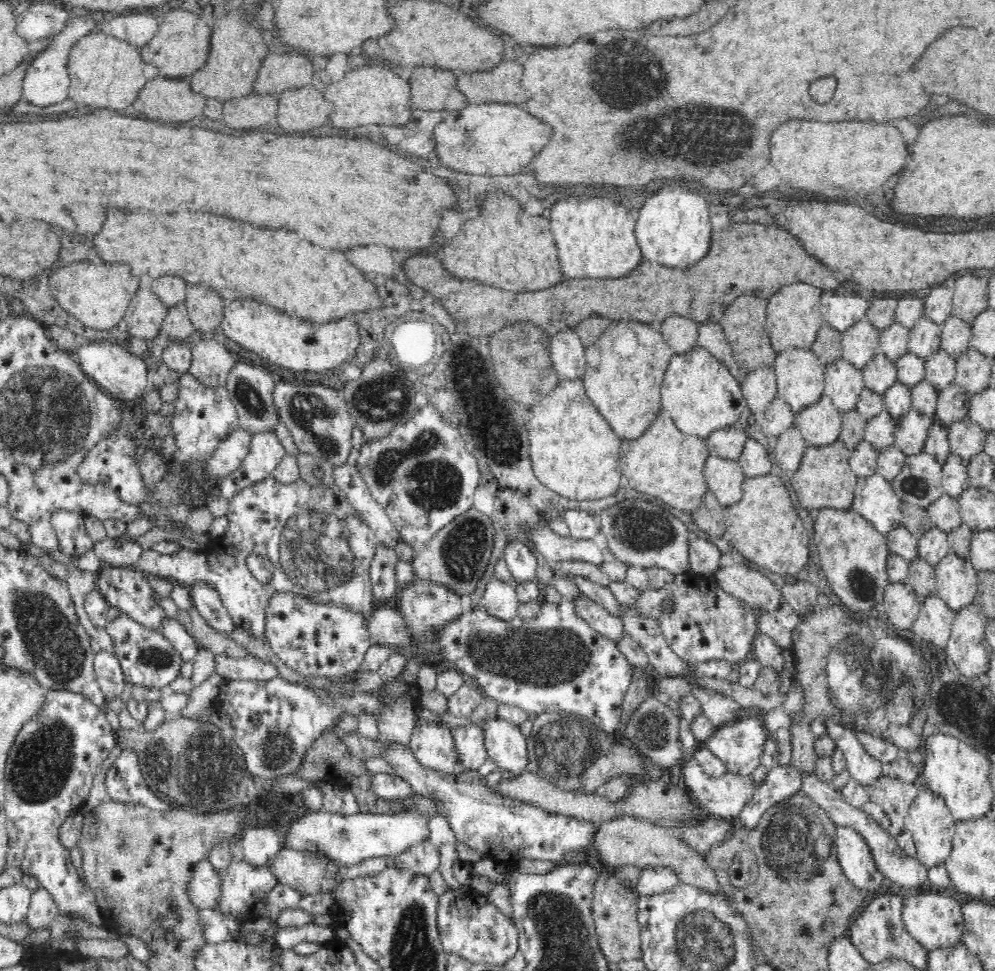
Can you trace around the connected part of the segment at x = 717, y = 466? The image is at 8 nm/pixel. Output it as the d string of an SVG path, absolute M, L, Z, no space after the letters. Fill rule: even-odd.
M709 455L703 473L707 488L724 506L734 504L742 498L742 483L746 476L738 460Z

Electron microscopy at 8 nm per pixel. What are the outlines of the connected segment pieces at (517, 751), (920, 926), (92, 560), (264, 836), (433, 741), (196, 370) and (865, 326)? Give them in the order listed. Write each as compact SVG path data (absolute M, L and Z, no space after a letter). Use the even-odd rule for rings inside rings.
M488 717L484 722L484 742L488 756L494 763L512 774L519 775L528 766L527 738L520 731L519 725Z
M938 892L908 895L902 893L902 898L904 904L901 908L901 919L905 930L927 951L962 941L964 920L961 905L956 900Z
M64 509L53 512L51 524L60 541L60 551L78 559L80 568L98 568L98 572L105 564L93 551L94 541L85 530L84 515L76 511ZM84 554L84 558L81 555Z
M268 826L262 828L248 828L243 833L239 845L242 846L244 860L254 867L272 867L280 849L284 846L280 843L281 834Z
M417 719L409 747L416 760L429 770L457 776L474 772L462 763L454 729L443 720Z
M197 338L191 350L191 363L188 373L202 385L223 386L234 358L222 342L213 339Z
M867 318L851 324L841 336L841 357L862 370L877 353L880 346L881 330Z

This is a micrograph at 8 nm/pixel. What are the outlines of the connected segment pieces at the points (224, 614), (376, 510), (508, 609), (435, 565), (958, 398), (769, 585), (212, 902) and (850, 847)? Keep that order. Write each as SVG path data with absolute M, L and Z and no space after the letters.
M196 579L190 586L192 604L205 622L216 632L232 634L234 629L230 613L222 602L218 589L202 579Z
M340 464L332 469L333 485L346 495L350 504L360 513L369 528L375 531L378 541L384 545L396 546L399 533L388 519L383 508L373 499L362 475L350 464Z
M498 578L487 584L481 601L488 612L502 619L511 619L516 615L520 603L512 584Z
M472 506L434 533L424 546L414 550L411 565L416 576L442 583L452 591L470 595L489 563L493 549L494 522Z
M951 383L939 390L935 419L938 423L948 426L968 418L970 394L958 384Z
M734 564L720 567L713 578L726 592L746 601L757 611L776 612L784 598L776 584L752 565Z
M210 862L197 865L189 894L194 905L201 909L216 910L220 907L223 894L222 876Z
M837 825L834 844L842 873L853 886L864 889L866 892L882 886L884 876L877 868L873 853L858 829Z

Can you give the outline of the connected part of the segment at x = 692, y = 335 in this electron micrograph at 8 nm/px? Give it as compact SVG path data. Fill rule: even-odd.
M679 315L668 316L660 325L660 331L676 353L685 353L697 344L699 323Z

